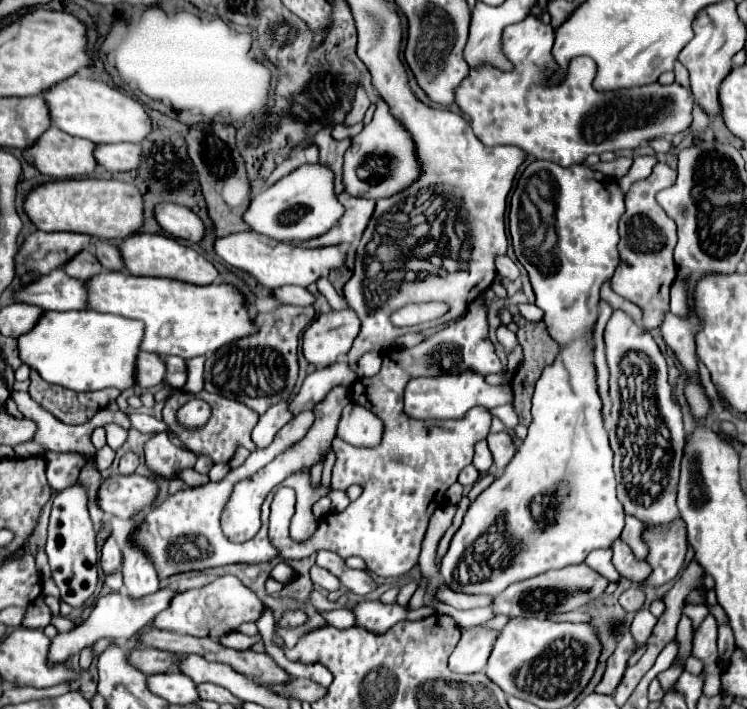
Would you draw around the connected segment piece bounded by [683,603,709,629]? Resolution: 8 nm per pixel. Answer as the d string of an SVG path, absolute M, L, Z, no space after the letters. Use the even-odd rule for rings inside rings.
M685 603L683 613L693 621L693 627L697 629L699 623L701 623L701 619L705 619L705 615L709 613L709 609L705 605L701 605L701 603Z

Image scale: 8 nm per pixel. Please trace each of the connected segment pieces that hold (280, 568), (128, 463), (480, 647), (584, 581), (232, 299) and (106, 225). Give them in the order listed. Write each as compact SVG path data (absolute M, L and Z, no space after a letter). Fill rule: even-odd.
M281 561L281 563L277 563L277 567L271 571L271 577L273 579L277 579L279 583L283 583L283 585L287 585L291 579L293 579L293 569L291 569L291 565L287 565L285 561Z
M127 451L127 453L121 457L121 461L119 461L119 473L123 473L123 475L131 475L131 473L135 473L137 465L139 465L137 455L131 453L131 451Z
M489 627L463 629L461 639L449 657L449 669L455 673L483 671L497 637L499 631Z
M585 563L569 565L569 567L563 567L559 571L547 571L543 575L537 575L537 577L509 585L501 595L495 597L493 609L497 613L509 615L509 617L545 619L551 613L565 613L565 611L585 607L589 601L601 597L607 585L609 585L609 581L603 575L599 575L597 571L593 571L591 567L587 567Z
M101 271L87 279L87 309L99 313L117 313L145 323L139 349L157 355L177 355L191 359L197 355L213 355L219 347L255 333L253 315L245 311L245 297L225 283L195 287L175 279L133 277L125 271Z
M93 177L59 179L37 185L25 199L23 211L39 231L73 231L105 241L121 241L143 223L143 197L137 187L123 181Z

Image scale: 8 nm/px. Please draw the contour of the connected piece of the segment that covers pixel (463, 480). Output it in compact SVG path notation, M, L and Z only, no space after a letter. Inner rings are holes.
M467 465L467 467L461 471L461 475L459 475L459 483L461 483L463 487L473 485L477 479L479 479L479 471L477 471L473 465Z

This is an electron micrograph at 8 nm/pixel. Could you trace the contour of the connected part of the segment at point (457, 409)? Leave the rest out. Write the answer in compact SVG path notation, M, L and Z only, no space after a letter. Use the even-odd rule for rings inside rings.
M473 369L463 373L445 373L437 377L415 377L405 387L407 415L415 419L461 419L471 407L497 407L513 403L509 385L489 385L485 377Z

